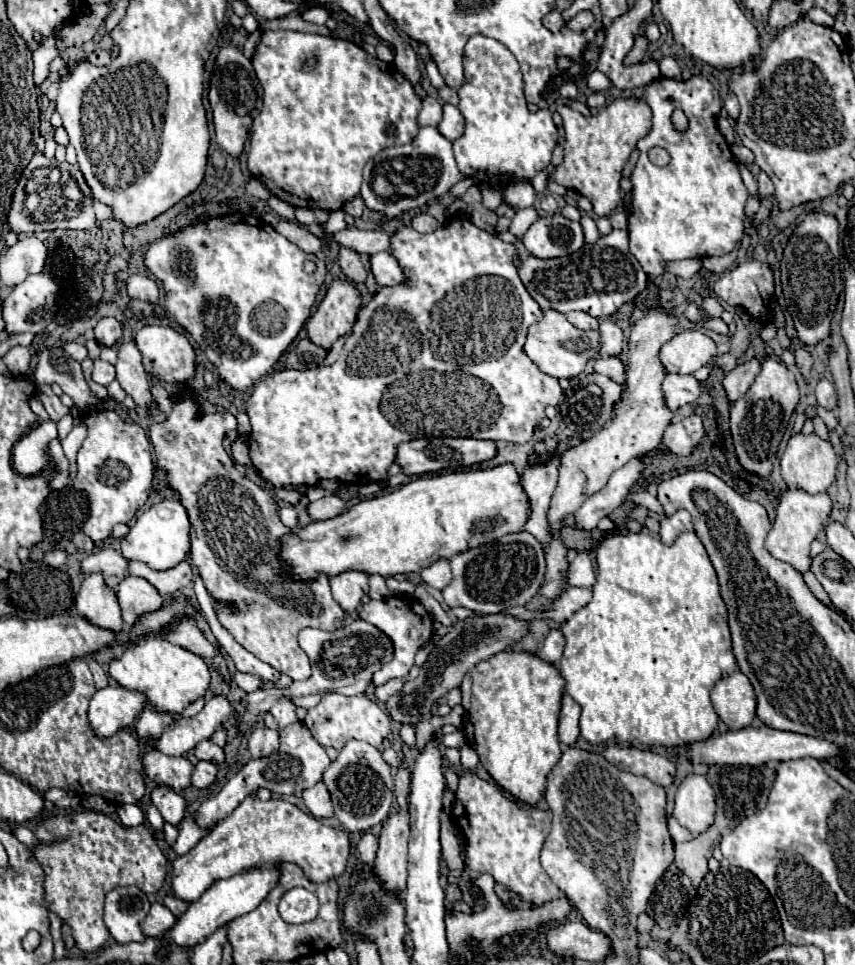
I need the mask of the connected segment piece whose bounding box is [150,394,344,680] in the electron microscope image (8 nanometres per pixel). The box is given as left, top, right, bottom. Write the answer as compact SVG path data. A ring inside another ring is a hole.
M184 394L182 400L174 404L168 420L150 428L150 440L158 456L158 466L168 472L170 486L180 494L180 502L190 514L192 564L198 568L206 590L212 598L222 598L222 602L246 602L246 610L218 610L218 606L214 606L218 620L236 638L236 642L252 652L258 660L270 664L280 674L288 674L294 680L304 680L310 676L310 662L306 652L298 646L298 632L304 626L327 631L337 630L344 624L344 610L334 602L328 578L318 576L318 582L278 582L278 578L274 578L274 574L278 574L278 538L292 530L280 522L278 502L270 496L270 492L254 484L246 476L240 476L234 468L230 456L222 446L228 426L236 428L236 420L230 412L204 414L190 398L190 394ZM164 430L174 430L176 438L166 440Z

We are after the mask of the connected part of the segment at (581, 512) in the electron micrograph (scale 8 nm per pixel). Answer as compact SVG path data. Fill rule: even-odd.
M636 458L636 460L628 462L624 468L616 470L610 476L608 484L594 496L586 498L584 504L574 512L574 526L582 528L582 530L594 530L596 524L600 522L600 518L608 516L624 502L626 494L640 478L642 468L644 468L642 460Z

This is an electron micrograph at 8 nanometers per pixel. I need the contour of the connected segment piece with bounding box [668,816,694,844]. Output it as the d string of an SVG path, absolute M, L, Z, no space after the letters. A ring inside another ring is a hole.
M672 816L668 818L668 830L670 830L670 836L672 836L672 840L678 844L678 842L688 842L688 840L692 840L694 836L686 830L686 828L682 828Z

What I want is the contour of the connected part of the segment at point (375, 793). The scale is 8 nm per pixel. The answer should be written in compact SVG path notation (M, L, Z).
M346 742L340 756L326 768L322 782L328 786L334 800L334 814L350 834L362 834L388 818L394 798L394 780L390 766L382 760L382 754L368 742Z

